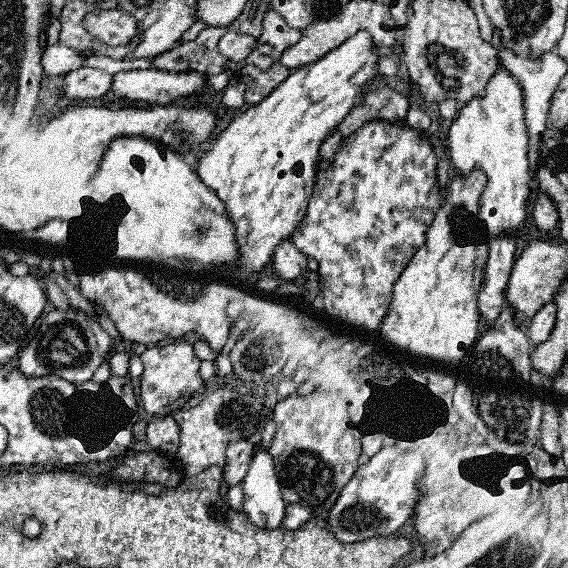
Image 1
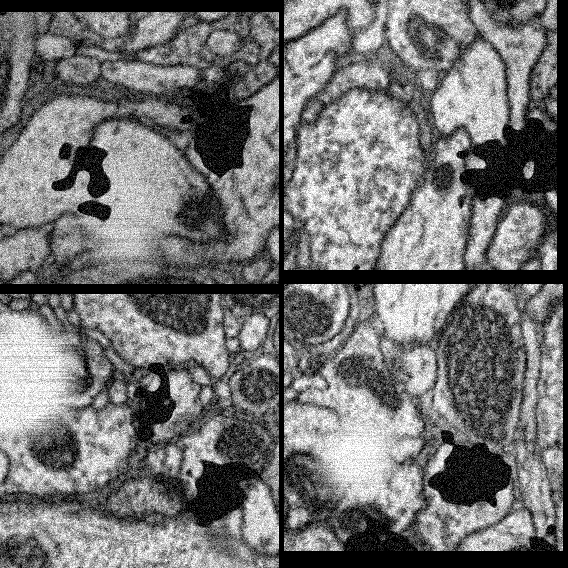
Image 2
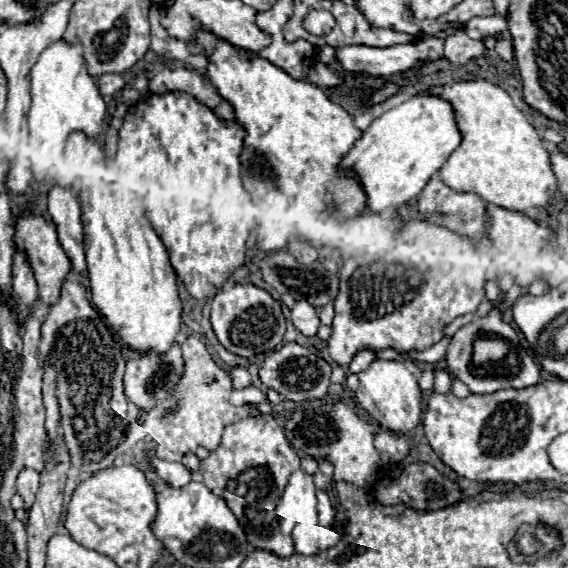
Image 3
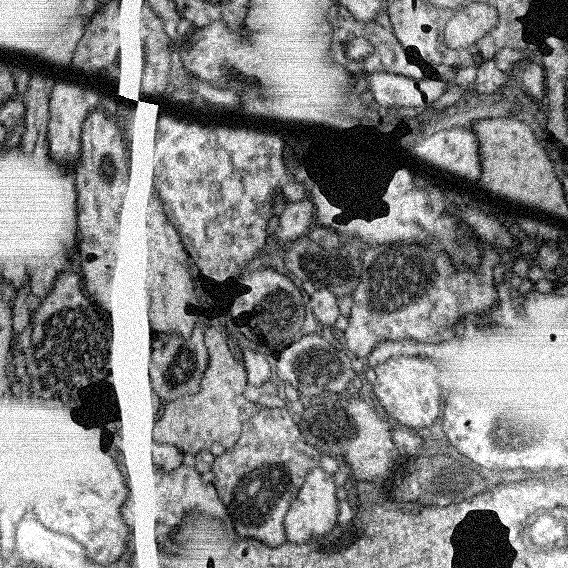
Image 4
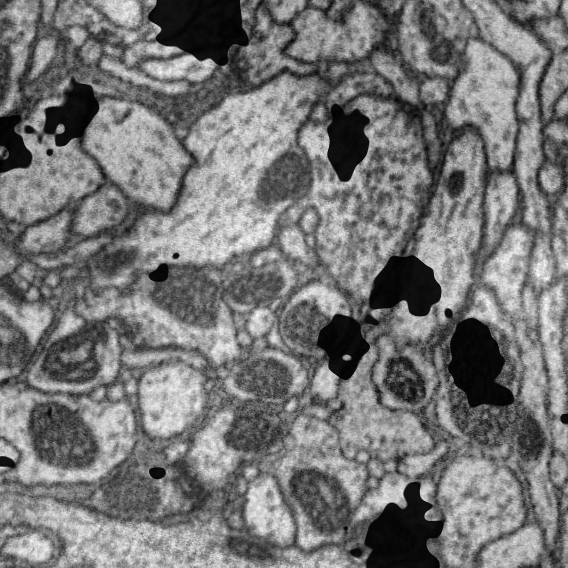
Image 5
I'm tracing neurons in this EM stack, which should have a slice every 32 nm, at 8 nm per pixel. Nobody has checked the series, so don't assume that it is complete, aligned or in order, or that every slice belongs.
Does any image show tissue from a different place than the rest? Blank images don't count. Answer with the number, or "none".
none

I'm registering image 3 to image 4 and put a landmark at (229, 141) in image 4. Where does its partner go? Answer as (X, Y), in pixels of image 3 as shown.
(189, 160)

